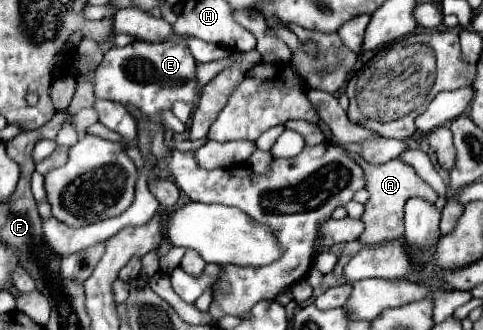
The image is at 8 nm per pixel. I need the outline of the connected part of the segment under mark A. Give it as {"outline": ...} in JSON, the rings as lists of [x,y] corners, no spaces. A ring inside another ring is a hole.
{"outline":[[[394,158],[386,164],[380,164],[380,166],[372,166],[372,164],[366,164],[366,162],[358,162],[358,164],[364,170],[366,190],[370,192],[370,198],[364,204],[366,210],[362,214],[366,230],[360,236],[360,242],[364,242],[368,246],[400,240],[404,236],[404,204],[406,204],[408,198],[418,196],[418,198],[424,198],[428,202],[438,200],[436,190],[428,182],[424,182],[410,164],[402,162],[400,158]]]}

